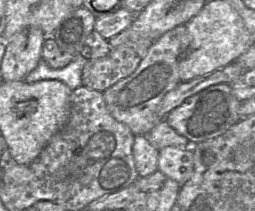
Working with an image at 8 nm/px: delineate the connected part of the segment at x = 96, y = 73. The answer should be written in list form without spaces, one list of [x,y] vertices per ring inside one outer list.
[[[144,37],[134,41],[132,44],[120,45],[117,47],[111,46],[111,50],[107,56],[99,59],[90,59],[84,65],[82,71],[82,85],[89,89],[103,92],[136,70],[153,42],[154,41],[150,38]]]

